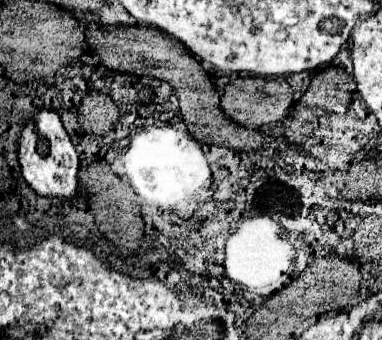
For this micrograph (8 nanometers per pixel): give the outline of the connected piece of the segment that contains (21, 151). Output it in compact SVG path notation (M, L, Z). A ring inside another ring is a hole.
M41 110L31 120L25 122L21 136L17 140L17 158L21 166L21 174L27 184L41 196L57 196L57 198L71 198L77 194L77 172L79 172L79 156L65 132L57 112ZM39 134L49 140L49 154L41 156L37 152Z

